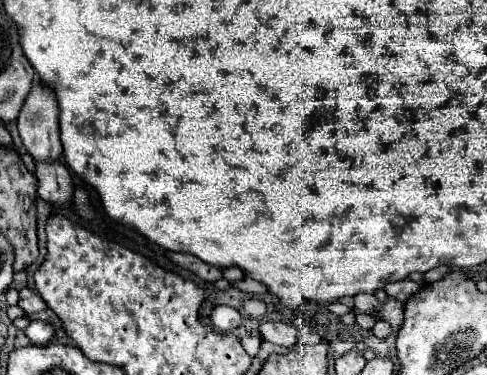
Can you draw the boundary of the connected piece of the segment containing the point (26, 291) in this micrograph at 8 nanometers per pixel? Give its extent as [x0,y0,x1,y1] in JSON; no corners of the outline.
[18,288,46,314]

